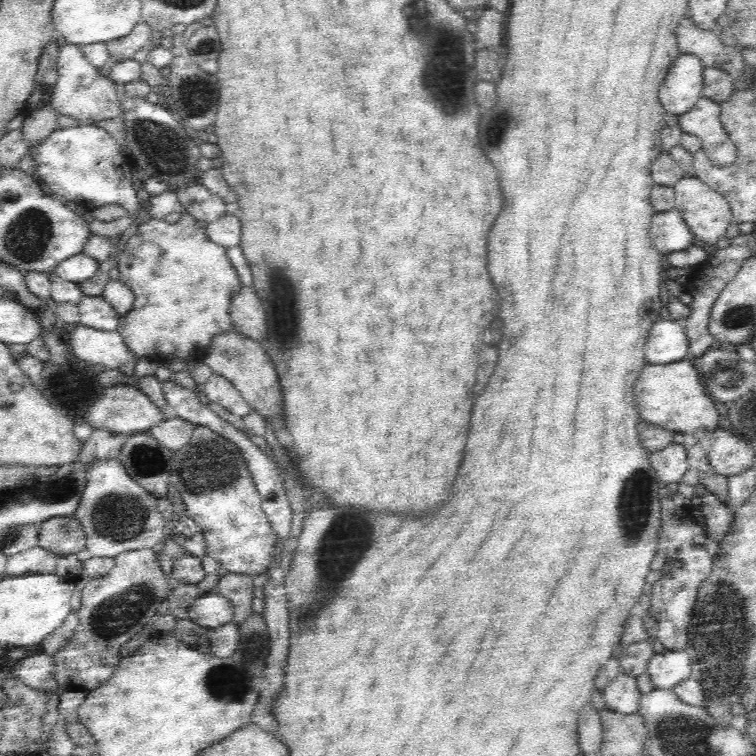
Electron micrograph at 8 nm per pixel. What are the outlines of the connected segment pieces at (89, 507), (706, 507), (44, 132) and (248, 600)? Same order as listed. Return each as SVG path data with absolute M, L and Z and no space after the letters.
M119 458L97 460L88 466L87 483L83 488L79 505L72 515L80 521L86 538L85 549L76 554L82 563L94 557L114 558L126 550L152 549L166 539L164 526L167 519L162 517L158 510L157 498L130 478Z
M706 494L701 497L700 510L707 538L718 544L727 536L733 523L734 512L716 494Z
M49 104L42 109L32 111L30 116L25 116L20 131L22 131L22 141L28 143L28 148L42 142L60 128L58 115L58 111Z
M222 572L216 588L212 588L211 592L229 600L233 608L231 621L239 625L255 612L252 607L252 599L254 598L252 591L254 587L252 575Z

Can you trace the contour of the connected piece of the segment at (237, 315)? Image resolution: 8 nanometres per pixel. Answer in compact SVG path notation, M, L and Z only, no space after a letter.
M242 287L231 300L229 308L233 328L238 333L258 342L266 340L267 318L256 291Z

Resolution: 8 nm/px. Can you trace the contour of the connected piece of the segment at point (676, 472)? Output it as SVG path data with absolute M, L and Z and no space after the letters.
M670 444L662 450L650 453L649 462L661 485L680 484L688 469L686 448L682 444Z

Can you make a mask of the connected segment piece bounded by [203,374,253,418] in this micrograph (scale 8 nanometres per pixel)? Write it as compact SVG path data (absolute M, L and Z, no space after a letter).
M217 374L210 376L205 382L203 391L210 399L211 404L218 403L236 416L244 418L253 412L250 404L246 403L236 387L223 376Z

